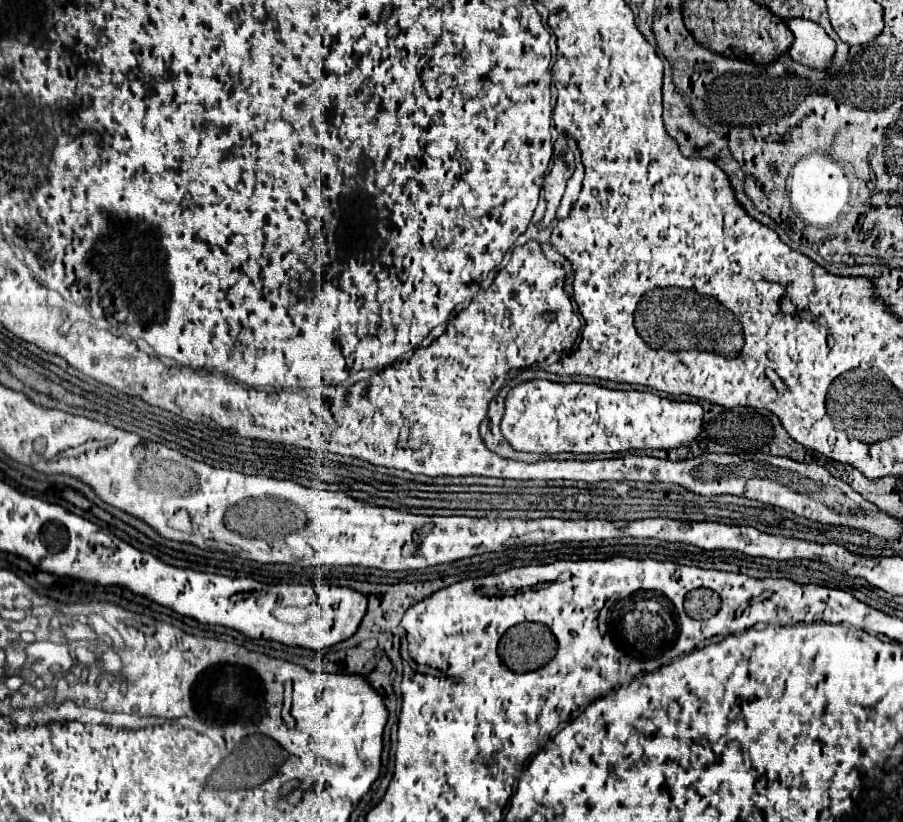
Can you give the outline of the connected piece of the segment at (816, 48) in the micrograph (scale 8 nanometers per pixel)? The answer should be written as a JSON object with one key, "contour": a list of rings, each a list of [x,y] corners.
{"contour":[[[797,17],[787,19],[785,23],[795,37],[789,47],[791,59],[809,67],[827,67],[835,53],[835,41],[815,21]]]}

